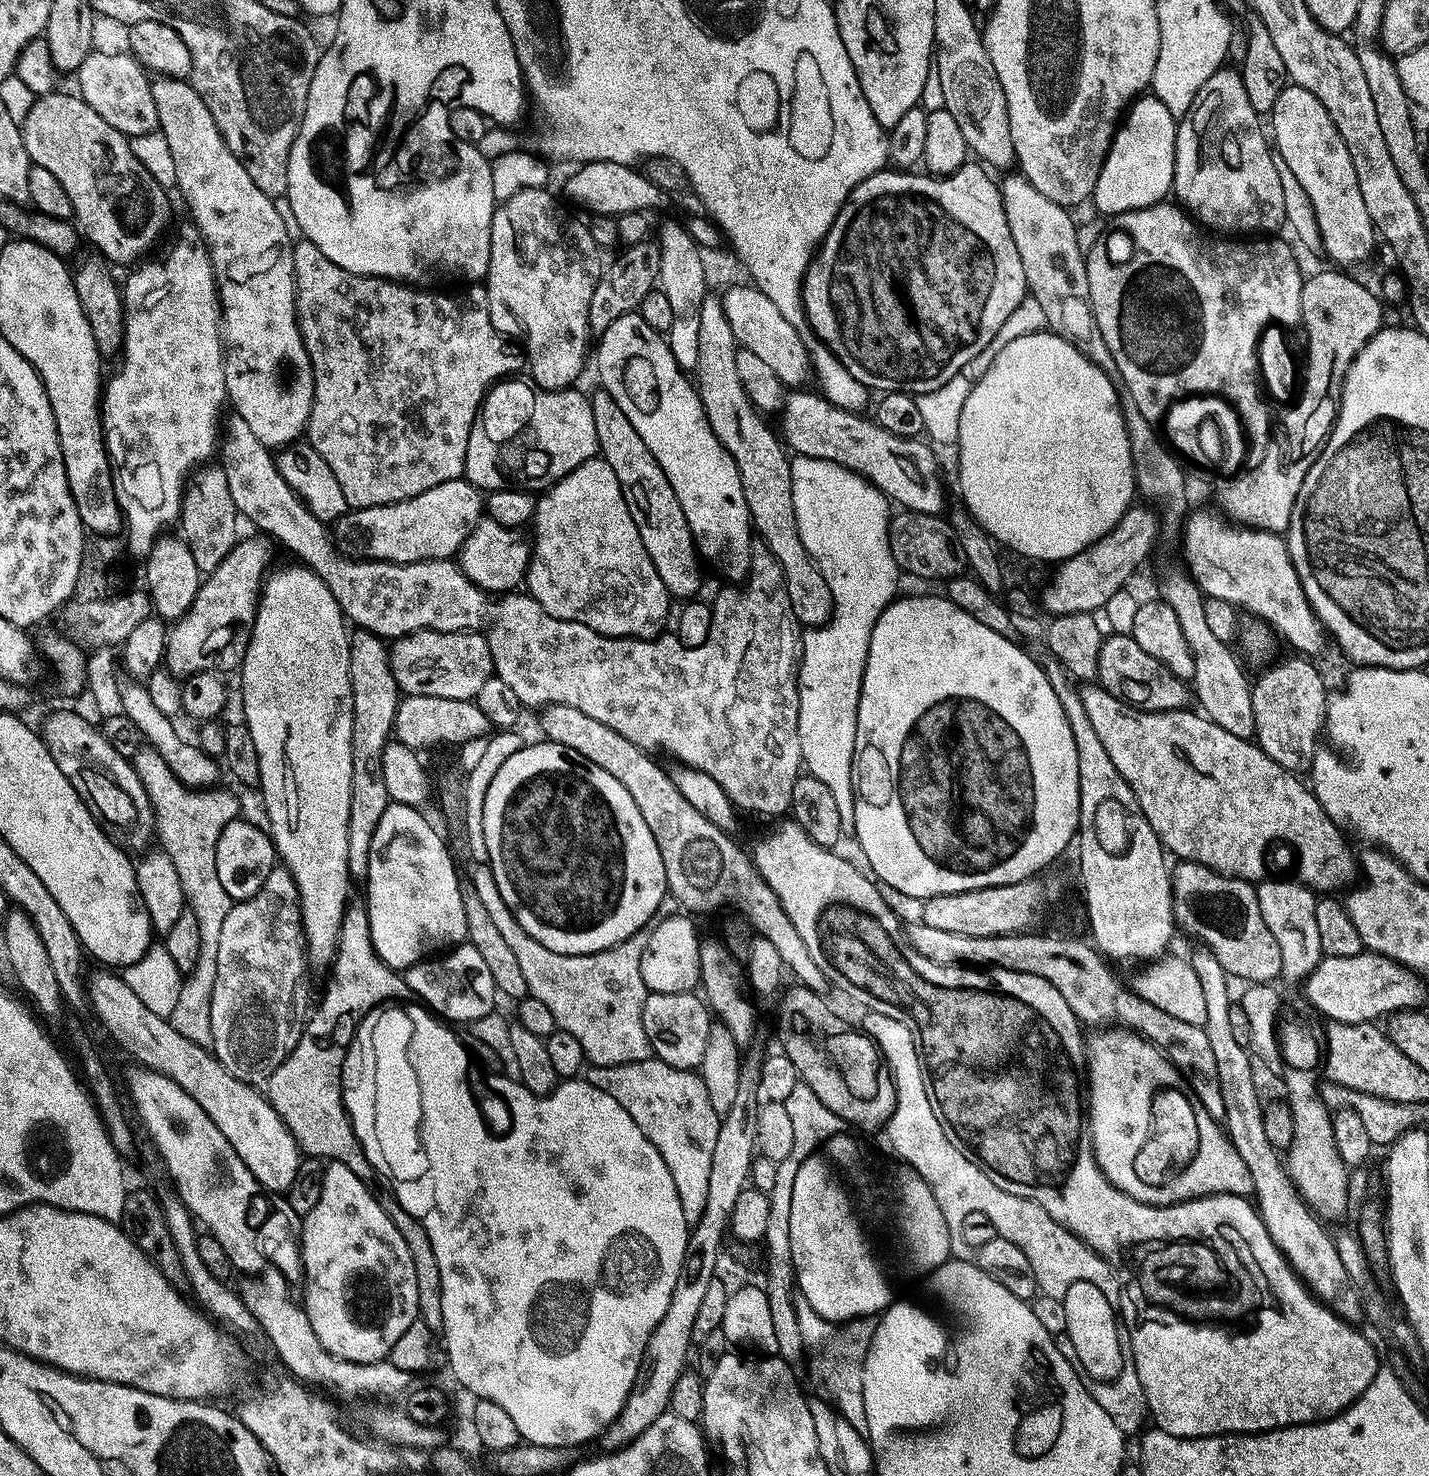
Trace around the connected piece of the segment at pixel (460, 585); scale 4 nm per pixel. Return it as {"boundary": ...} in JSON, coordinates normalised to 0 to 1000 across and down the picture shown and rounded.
{"boundary":[[[169,282],[159,283],[156,304],[155,316],[167,349],[182,360],[180,361],[190,364],[195,371],[202,371],[212,384],[221,388],[250,426],[260,428],[269,435],[276,435],[293,428],[330,428],[339,425],[343,417],[342,402],[332,397],[321,381],[299,379],[297,382],[274,382],[242,377],[237,373],[230,356],[226,355],[200,329],[191,307],[178,297],[178,291]]]}

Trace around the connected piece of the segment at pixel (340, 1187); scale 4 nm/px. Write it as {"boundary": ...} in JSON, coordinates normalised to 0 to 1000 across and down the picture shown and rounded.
{"boundary":[[[230,788],[227,792],[227,806],[225,810],[223,812],[223,817],[216,824],[212,825],[211,829],[211,854],[213,854],[213,862],[216,864],[216,873],[213,875],[212,886],[217,893],[217,898],[220,898],[220,904],[223,904],[223,909],[234,920],[248,923],[248,924],[265,924],[271,922],[274,919],[276,912],[279,912],[281,904],[287,901],[294,894],[294,880],[293,879],[293,860],[290,860],[290,852],[287,850],[287,844],[284,844],[284,839],[279,836],[279,831],[270,822],[270,820],[266,816],[265,812],[262,810],[258,803],[254,802],[248,795],[248,793],[242,793],[242,790]]]}

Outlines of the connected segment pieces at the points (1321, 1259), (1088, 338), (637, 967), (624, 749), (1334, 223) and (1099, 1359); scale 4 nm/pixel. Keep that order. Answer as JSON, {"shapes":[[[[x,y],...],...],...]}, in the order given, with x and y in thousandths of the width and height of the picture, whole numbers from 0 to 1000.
{"shapes":[[[[840,641],[838,643],[833,648],[833,652],[844,673],[844,695],[842,698],[847,703],[847,709],[850,711],[850,717],[852,720],[852,733],[855,738],[855,747],[858,749],[856,761],[862,776],[866,779],[870,791],[873,791],[872,797],[876,803],[882,825],[885,827],[889,839],[908,864],[915,871],[916,875],[940,894],[949,896],[949,894],[955,891],[955,884],[952,883],[952,875],[946,870],[942,858],[939,856],[934,837],[923,829],[924,827],[922,822],[913,816],[913,811],[908,808],[901,797],[896,781],[889,776],[889,771],[886,771],[886,748],[882,746],[882,737],[879,735],[879,726],[876,724],[878,718],[874,711],[866,709],[862,699],[861,684],[864,678],[859,675],[860,660],[846,642]]],[[[708,119],[711,119],[701,125],[705,157],[712,167],[721,203],[731,211],[733,224],[749,232],[749,234],[763,243],[763,245],[774,254],[783,255],[782,245],[780,245],[780,240],[777,240],[777,234],[774,234],[774,229],[771,229],[768,215],[766,215],[761,178],[756,164],[754,152],[750,150],[751,144],[742,138],[735,137],[735,134],[727,130],[717,119]]],[[[348,606],[345,610],[339,609],[339,613],[348,627],[351,636],[354,636],[357,644],[360,644],[360,647],[362,648],[372,677],[373,678],[375,677],[389,690],[388,696],[391,699],[402,701],[402,703],[407,706],[409,717],[412,722],[423,724],[457,717],[458,713],[455,709],[455,703],[452,703],[452,695],[451,694],[451,685],[455,674],[452,665],[449,663],[449,646],[453,640],[453,631],[444,633],[438,638],[423,645],[412,648],[394,648],[382,644],[379,638],[371,636],[371,633],[365,630],[357,614],[354,614],[354,608]]],[[[385,477],[377,485],[381,502],[407,511],[414,518],[421,519],[424,524],[432,527],[432,530],[441,535],[441,541],[444,541],[446,549],[449,549],[449,554],[452,554],[452,560],[455,560],[455,565],[458,565],[458,570],[460,570],[463,584],[466,584],[467,604],[477,616],[482,615],[479,616],[482,619],[514,617],[526,627],[530,635],[537,637],[544,643],[549,657],[554,661],[555,659],[562,669],[579,673],[581,669],[579,662],[570,654],[567,644],[564,644],[561,636],[558,636],[558,630],[556,630],[556,625],[553,625],[542,603],[539,603],[537,598],[532,594],[532,590],[526,585],[524,578],[520,577],[510,564],[500,560],[497,554],[488,551],[488,549],[477,541],[477,535],[474,535],[470,525],[467,522],[465,524],[454,510],[423,491],[410,486],[406,481]]],[[[902,58],[894,66],[889,81],[890,89],[893,91],[892,102],[898,113],[904,116],[902,117],[903,121],[911,126],[914,134],[917,134],[917,140],[920,141],[927,165],[926,173],[929,173],[935,178],[933,180],[941,183],[956,178],[964,166],[964,158],[959,148],[959,142],[956,142],[953,126],[950,126],[948,107],[945,107],[945,102],[939,91],[936,91],[931,77],[928,77],[928,72],[925,72],[917,61]]],[[[754,869],[749,871],[744,883],[746,885],[747,904],[752,909],[761,930],[773,938],[783,934],[787,925],[785,912],[787,909],[785,907],[782,884],[778,883],[777,879],[774,879],[774,877],[768,874],[768,871],[763,871],[763,869]]]]}

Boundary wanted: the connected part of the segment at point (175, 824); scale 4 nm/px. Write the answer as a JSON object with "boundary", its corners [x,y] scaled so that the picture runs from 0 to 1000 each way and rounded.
{"boundary":[[[106,505],[99,506],[94,513],[94,518],[97,527],[99,527],[99,533],[102,533],[102,538],[105,541],[106,548],[109,549],[108,563],[111,564],[111,569],[115,571],[113,572],[114,577],[121,582],[122,587],[127,596],[131,614],[136,619],[136,622],[139,622],[139,628],[141,632],[141,647],[139,648],[139,654],[134,658],[134,661],[129,663],[129,670],[125,676],[125,682],[122,682],[122,687],[119,690],[122,698],[125,698],[127,703],[132,703],[139,709],[148,711],[147,679],[150,676],[150,663],[153,663],[153,638],[155,636],[155,627],[157,626],[158,622],[161,622],[161,617],[164,612],[153,595],[153,570],[155,568],[155,562],[158,562],[158,560],[169,555],[168,542],[160,537],[130,533],[127,528],[122,527],[119,519],[113,516],[113,511],[111,511]]]}

